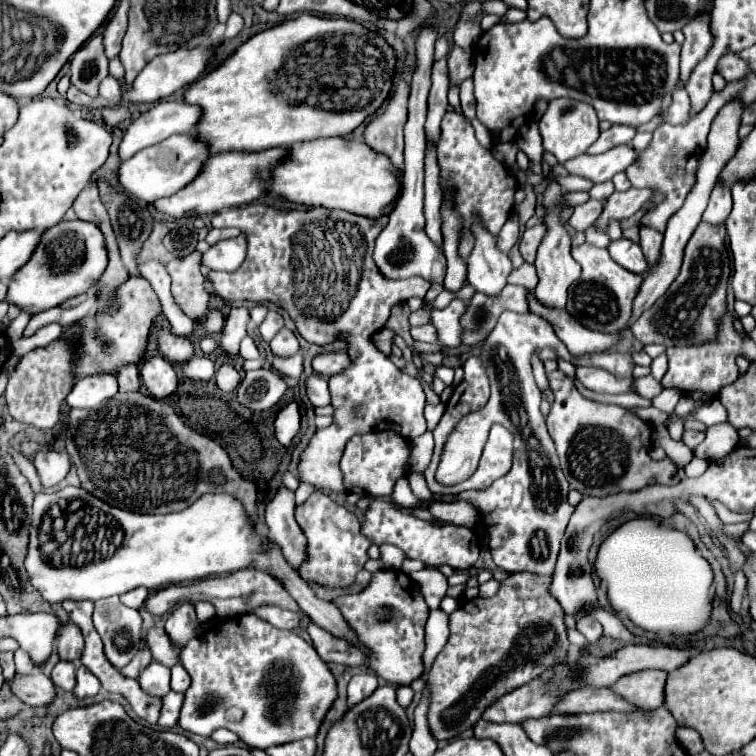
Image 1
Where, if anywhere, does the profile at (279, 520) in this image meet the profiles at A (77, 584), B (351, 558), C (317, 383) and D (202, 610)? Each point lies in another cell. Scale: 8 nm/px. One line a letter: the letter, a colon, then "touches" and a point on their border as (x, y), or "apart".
A: touches (280, 550)
B: touches (303, 534)
C: apart
D: apart

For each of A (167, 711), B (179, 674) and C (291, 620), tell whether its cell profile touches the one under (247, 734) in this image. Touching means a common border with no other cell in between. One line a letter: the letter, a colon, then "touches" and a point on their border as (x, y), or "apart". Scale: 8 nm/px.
A: touches (180, 708)
B: touches (187, 674)
C: touches (271, 624)

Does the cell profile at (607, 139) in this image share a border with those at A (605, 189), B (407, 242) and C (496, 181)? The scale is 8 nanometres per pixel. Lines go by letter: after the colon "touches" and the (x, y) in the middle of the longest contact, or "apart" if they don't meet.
A: apart
B: apart
C: apart

